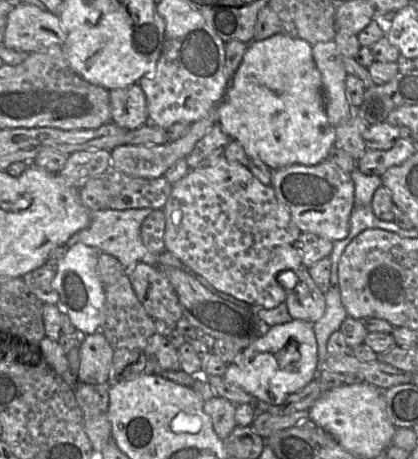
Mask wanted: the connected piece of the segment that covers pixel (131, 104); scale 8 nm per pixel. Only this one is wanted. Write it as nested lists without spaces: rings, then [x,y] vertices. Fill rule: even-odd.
[[[138,83],[126,88],[109,90],[111,121],[117,126],[134,130],[146,125],[146,96]]]

